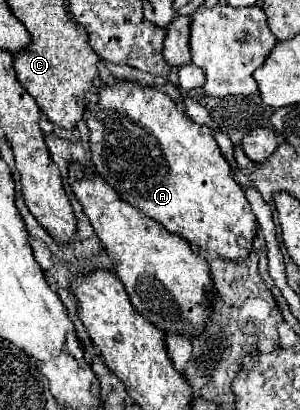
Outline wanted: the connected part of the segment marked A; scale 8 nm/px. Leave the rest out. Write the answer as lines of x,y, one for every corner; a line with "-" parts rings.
132,81
102,85
98,91
98,105
86,113
86,125
90,129
92,163
98,175
104,177
104,181
108,181
126,203
156,219
168,231
222,259
242,261
248,257
258,223
208,127
194,123
166,93

